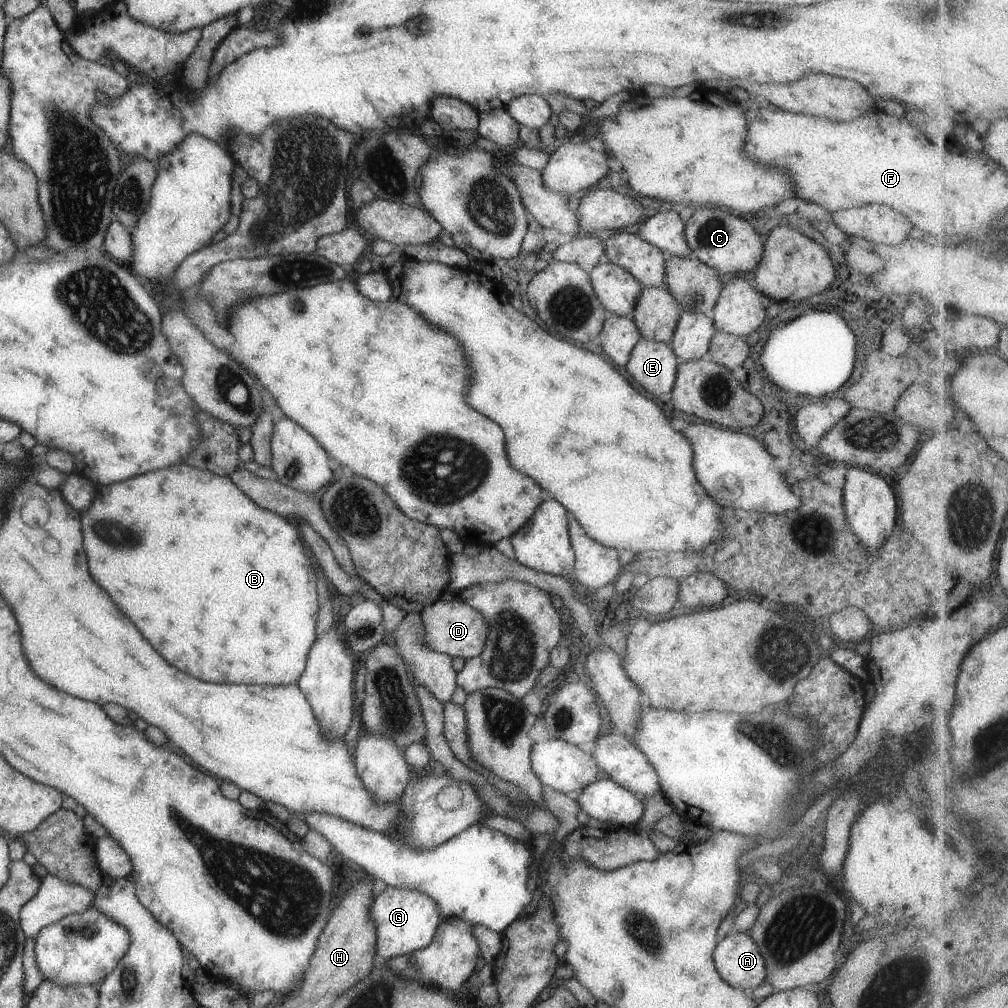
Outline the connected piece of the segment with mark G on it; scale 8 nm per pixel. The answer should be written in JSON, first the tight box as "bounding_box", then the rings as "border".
{"bounding_box":[369,885,442,965],"border":[[[388,885],[373,900],[373,904],[369,908],[369,918],[375,924],[374,965],[384,963],[389,958],[425,948],[433,940],[435,930],[442,921],[441,916],[439,916],[439,906],[429,896],[425,896],[423,892]]]}

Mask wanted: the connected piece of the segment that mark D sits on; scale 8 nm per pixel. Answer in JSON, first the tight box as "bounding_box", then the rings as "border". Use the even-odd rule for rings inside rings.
{"bounding_box":[420,598,485,659],"border":[[[440,598],[420,613],[422,636],[427,649],[449,656],[472,659],[483,649],[485,643],[485,622],[479,612],[469,608],[457,598]]]}

